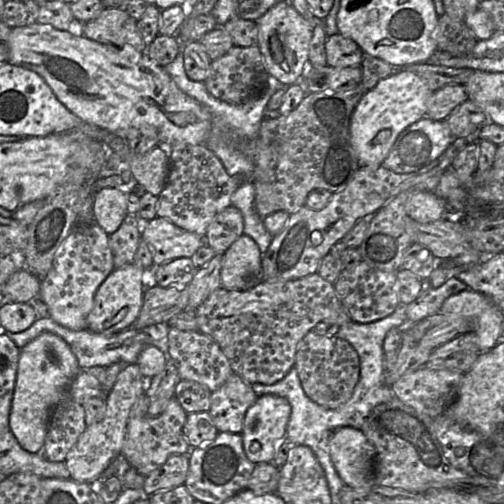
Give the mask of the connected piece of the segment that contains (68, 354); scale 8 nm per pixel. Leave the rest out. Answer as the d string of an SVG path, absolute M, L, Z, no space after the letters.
M53 333L40 334L20 350L9 429L22 449L32 454L41 453L52 411L80 370L77 358L68 344Z

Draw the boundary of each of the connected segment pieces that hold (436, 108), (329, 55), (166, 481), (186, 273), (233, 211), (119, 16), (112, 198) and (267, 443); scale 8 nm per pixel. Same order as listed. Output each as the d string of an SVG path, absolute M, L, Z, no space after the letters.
M449 84L433 92L428 101L425 117L441 121L447 119L450 113L461 103L468 100L463 84Z
M340 33L327 36L326 62L330 67L361 66L364 52L353 40Z
M189 453L174 454L158 468L145 476L143 491L146 495L160 490L175 488L183 485L189 468Z
M176 258L153 266L152 279L148 280L146 287L152 287L154 284L161 287L189 285L195 271L196 267L191 258Z
M232 204L218 213L207 227L204 239L215 254L223 255L243 234L243 216Z
M104 8L96 19L84 24L83 36L109 46L130 45L138 52L147 51L137 20L120 8Z
M112 187L100 189L93 196L92 215L108 235L112 234L127 215L126 194Z
M275 394L258 396L247 409L240 434L251 462L272 461L279 442L286 436L290 414L289 401Z

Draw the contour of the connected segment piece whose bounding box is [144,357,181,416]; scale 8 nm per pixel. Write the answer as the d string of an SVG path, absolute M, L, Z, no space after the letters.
M167 357L164 368L151 377L149 387L144 392L149 399L150 416L157 416L164 410L168 401L175 396L175 387L180 380L174 361Z

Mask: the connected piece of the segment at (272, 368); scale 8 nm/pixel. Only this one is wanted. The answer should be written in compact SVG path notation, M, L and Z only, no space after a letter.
M313 273L305 277L269 282L257 281L251 287L234 291L222 286L194 311L198 331L215 340L227 357L233 373L249 383L273 384L282 379L294 366L296 350L302 338L319 322L341 326L351 320L348 312L337 298L333 284Z

